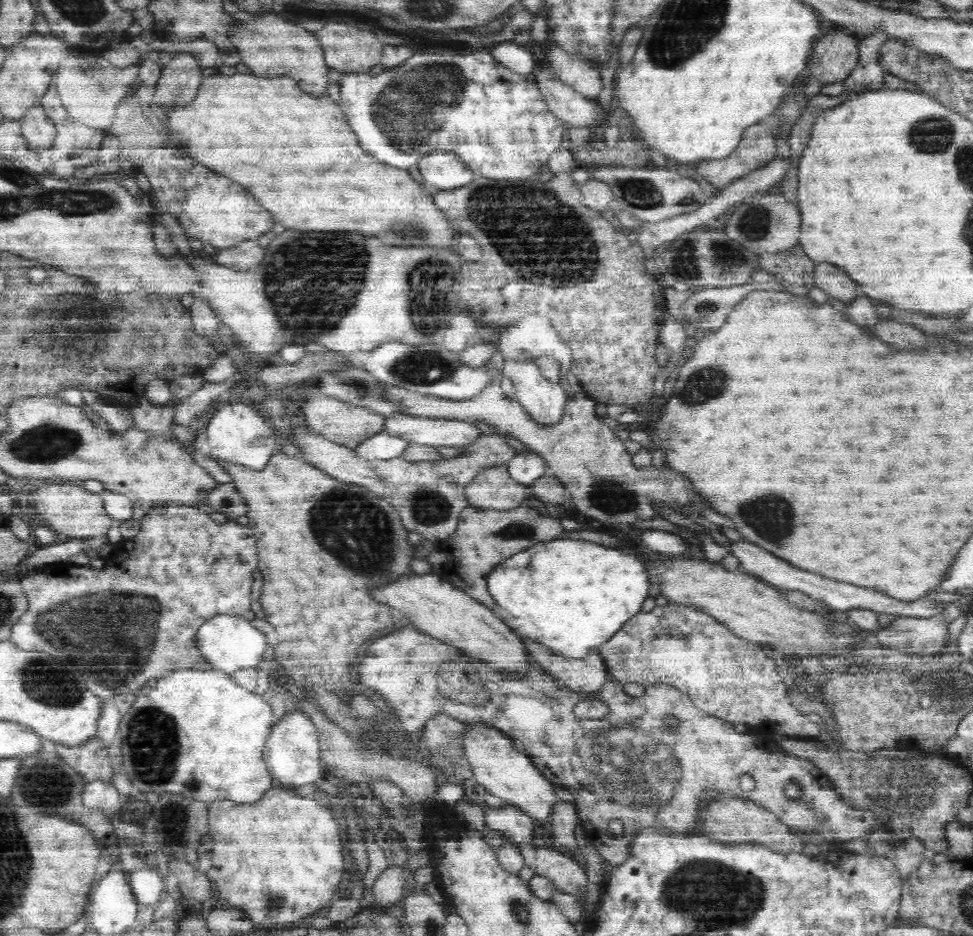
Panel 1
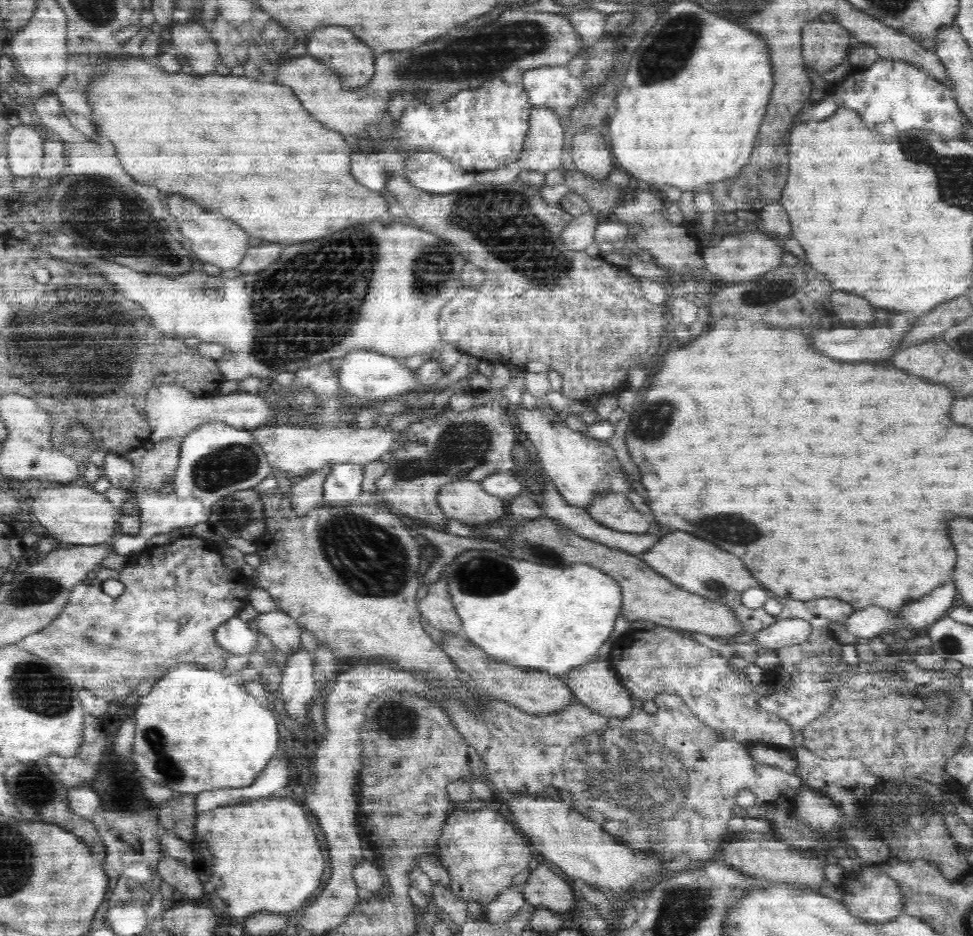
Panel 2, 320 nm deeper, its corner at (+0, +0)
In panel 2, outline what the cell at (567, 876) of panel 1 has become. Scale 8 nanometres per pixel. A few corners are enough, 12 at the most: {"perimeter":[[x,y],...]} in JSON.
{"perimeter":[[541,864],[522,893],[528,905],[556,914],[574,904],[572,888]]}

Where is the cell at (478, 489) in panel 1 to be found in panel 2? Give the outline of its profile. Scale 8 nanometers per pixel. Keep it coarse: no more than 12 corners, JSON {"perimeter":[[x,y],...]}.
{"perimeter":[[462,478],[440,490],[449,520],[488,523],[506,512],[504,499]]}

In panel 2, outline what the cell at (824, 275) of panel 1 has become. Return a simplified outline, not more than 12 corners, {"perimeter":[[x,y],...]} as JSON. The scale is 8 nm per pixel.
{"perimeter":[[832,290],[831,310],[843,326],[866,328],[875,307],[856,294]]}

